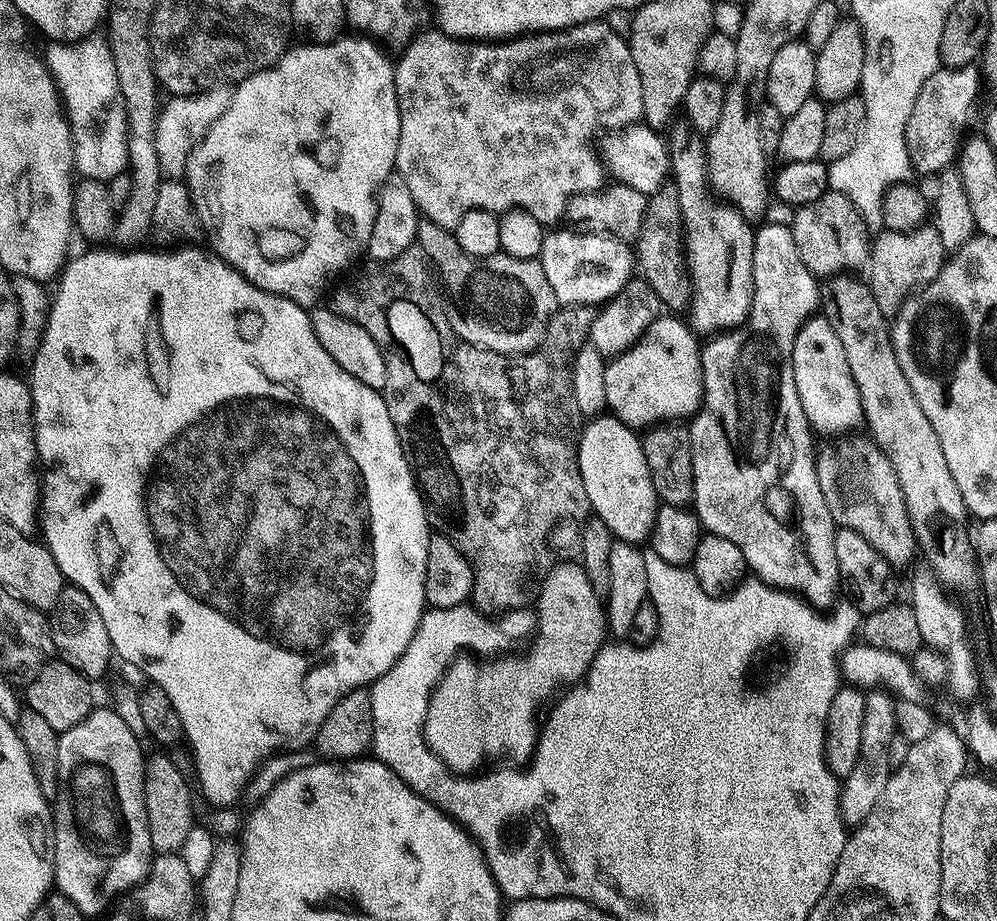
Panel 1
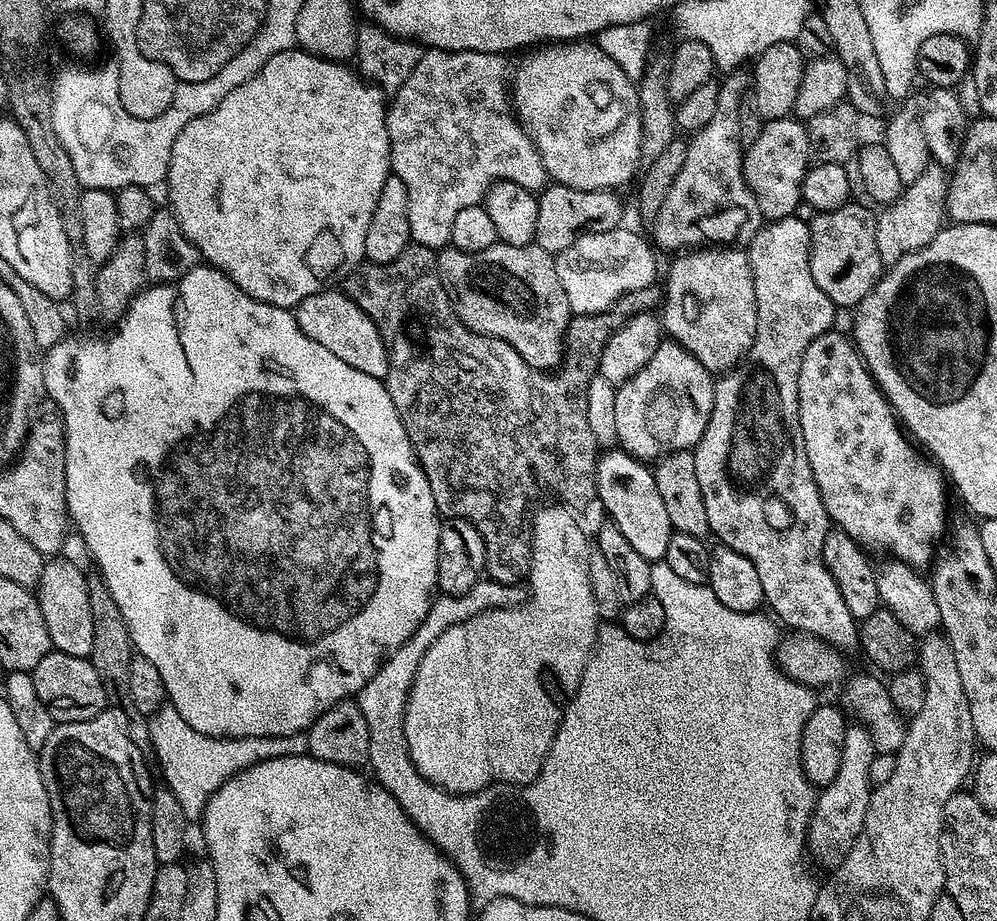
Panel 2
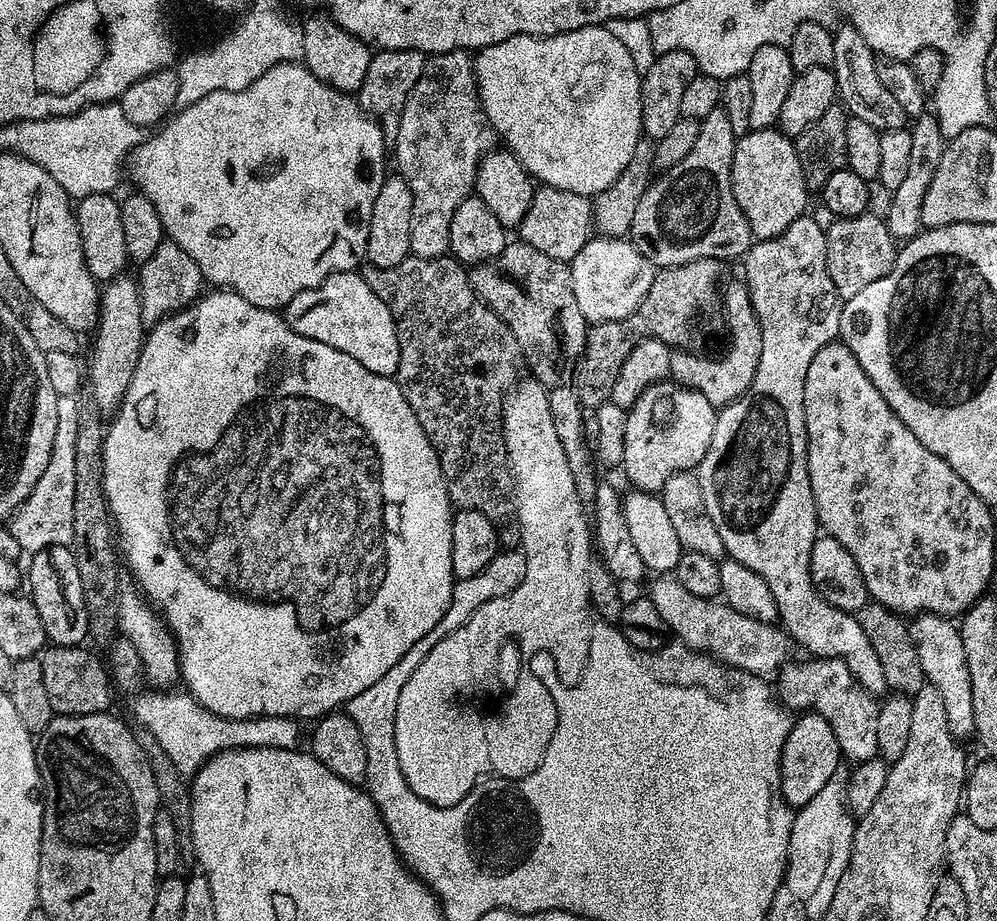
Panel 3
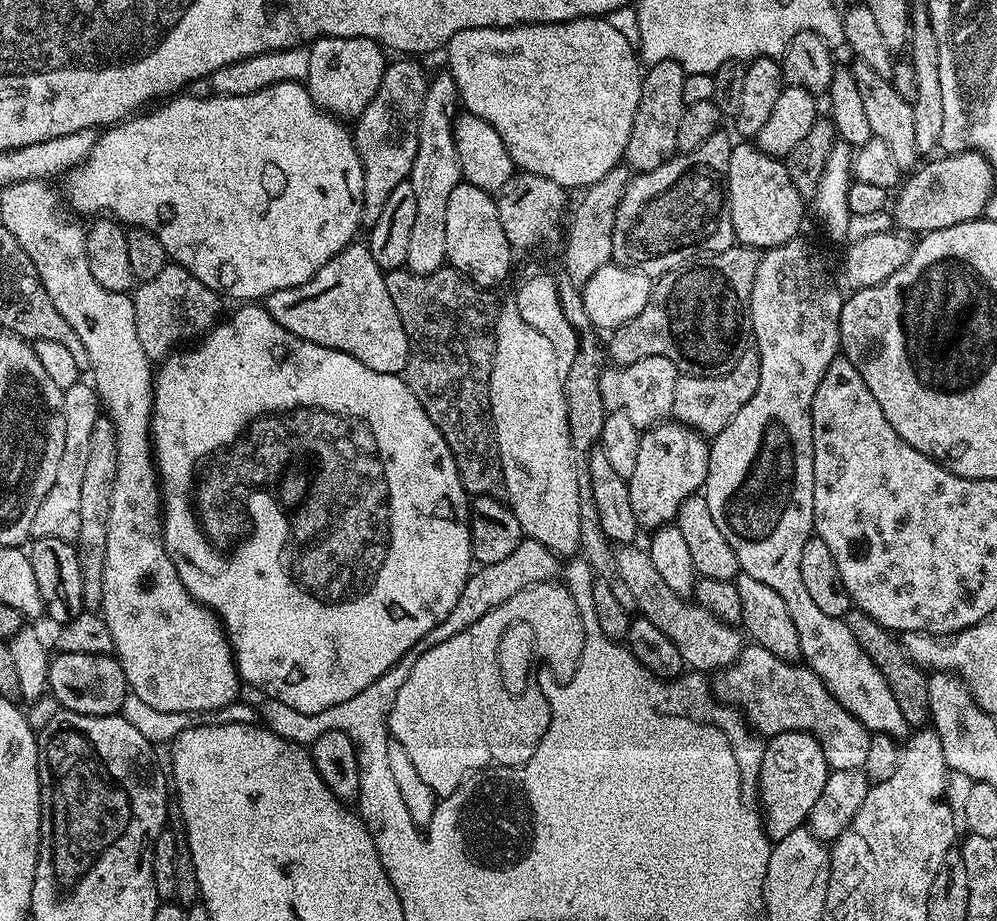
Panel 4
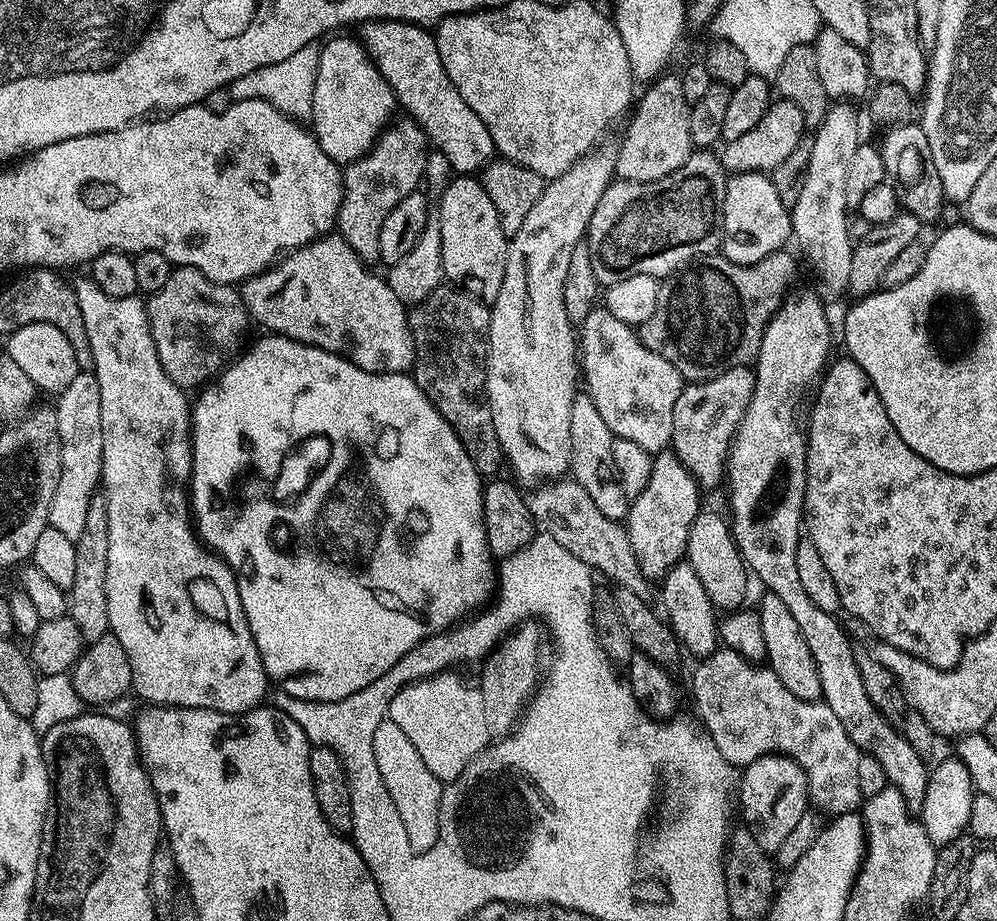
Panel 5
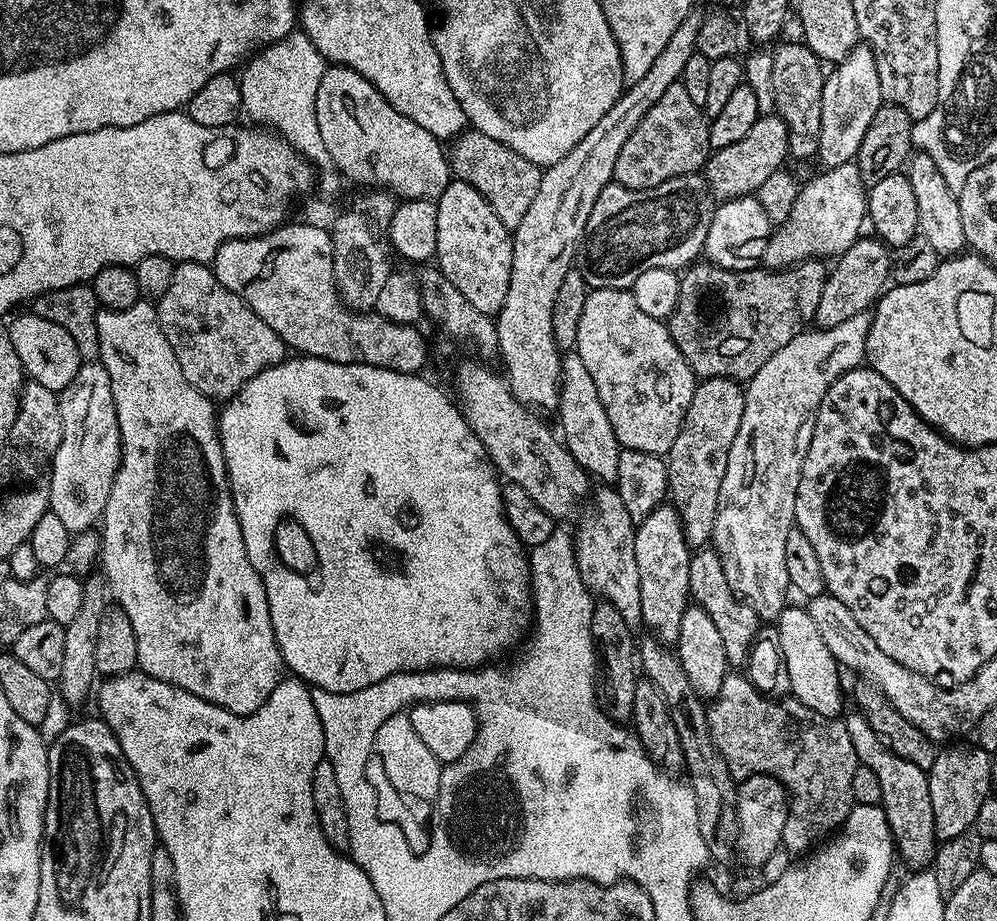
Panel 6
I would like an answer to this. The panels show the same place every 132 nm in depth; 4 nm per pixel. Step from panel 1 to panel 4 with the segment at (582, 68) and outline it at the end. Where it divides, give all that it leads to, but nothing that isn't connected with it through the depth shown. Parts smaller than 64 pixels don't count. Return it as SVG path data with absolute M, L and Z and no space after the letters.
M441 70L435 77L429 79L428 89L424 92L424 101L420 111L418 122L418 154L414 158L412 175L410 177L414 186L414 198L418 198L418 206L414 213L414 227L410 234L410 243L406 250L406 268L418 275L430 273L445 267L448 255L446 254L446 202L450 202L450 190L461 183L460 163L458 162L458 150L454 142L452 125L458 112L458 97L456 95L456 83L452 73Z

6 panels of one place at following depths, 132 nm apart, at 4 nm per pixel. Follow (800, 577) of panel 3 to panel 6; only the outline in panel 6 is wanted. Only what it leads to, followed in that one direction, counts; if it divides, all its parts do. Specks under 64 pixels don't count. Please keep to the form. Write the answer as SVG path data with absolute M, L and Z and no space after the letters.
M859 710L850 712L843 717L846 734L850 734L850 742L854 746L857 761L870 766L870 770L874 770L875 776L878 777L878 783L882 785L884 795L882 807L892 831L895 851L899 859L901 856L909 864L909 869L927 869L936 856L938 847L928 773L925 769L914 766L914 762L906 762L906 758L898 758L898 754L882 746L882 738L878 738L878 734L870 730L870 722L866 722L866 718Z

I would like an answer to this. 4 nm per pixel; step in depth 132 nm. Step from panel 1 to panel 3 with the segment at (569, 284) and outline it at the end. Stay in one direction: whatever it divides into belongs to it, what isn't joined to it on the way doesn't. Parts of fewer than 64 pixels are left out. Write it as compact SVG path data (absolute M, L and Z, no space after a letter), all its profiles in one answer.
M600 236L586 242L582 250L570 262L574 298L578 298L578 306L582 309L585 320L592 324L607 324L624 320L633 315L643 305L646 290L650 290L650 282L654 282L657 269L632 244L631 239L615 236Z

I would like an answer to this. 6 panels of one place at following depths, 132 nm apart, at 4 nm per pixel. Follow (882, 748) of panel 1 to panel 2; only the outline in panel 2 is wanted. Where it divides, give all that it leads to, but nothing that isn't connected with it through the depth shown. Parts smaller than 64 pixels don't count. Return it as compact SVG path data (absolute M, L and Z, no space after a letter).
M856 722L846 730L846 742L842 744L842 766L838 766L838 774L834 774L834 782L830 782L825 788L819 789L816 805L812 811L812 821L808 824L806 848L811 859L825 864L828 870L836 867L843 860L846 853L854 846L858 834L862 830L862 822L866 822L866 810L870 806L873 784L870 782L870 764L877 755L874 738L863 724Z

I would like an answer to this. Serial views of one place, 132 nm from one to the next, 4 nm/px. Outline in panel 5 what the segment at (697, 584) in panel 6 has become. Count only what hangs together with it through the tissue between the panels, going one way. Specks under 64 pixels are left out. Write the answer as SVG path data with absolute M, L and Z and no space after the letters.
M702 510L690 526L690 538L686 542L686 562L694 566L710 602L718 610L735 610L745 607L750 573L732 536L732 525L716 512Z

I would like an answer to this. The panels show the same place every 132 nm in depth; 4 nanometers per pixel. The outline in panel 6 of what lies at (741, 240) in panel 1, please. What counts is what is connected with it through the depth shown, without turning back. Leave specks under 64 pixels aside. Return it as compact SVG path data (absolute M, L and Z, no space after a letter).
M709 376L701 379L694 390L694 398L690 398L690 406L684 411L684 421L678 430L678 438L674 438L674 446L666 454L668 466L668 491L670 493L670 503L680 516L682 530L688 543L689 549L705 547L711 541L714 534L714 518L718 514L718 494L722 490L722 478L726 478L726 462L730 454L730 446L734 446L734 434L738 434L738 426L742 422L742 410L744 409L744 388L737 381L727 380L725 376Z

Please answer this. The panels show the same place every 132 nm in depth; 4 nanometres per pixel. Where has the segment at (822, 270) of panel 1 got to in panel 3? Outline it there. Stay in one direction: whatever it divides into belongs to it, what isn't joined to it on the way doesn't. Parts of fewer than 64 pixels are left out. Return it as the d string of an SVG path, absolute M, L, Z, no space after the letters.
M867 211L861 216L833 219L833 224L827 225L826 266L843 301L854 297L871 282L878 282L878 278L888 273L896 261L898 241L890 234L887 219L883 215L872 215L871 211Z

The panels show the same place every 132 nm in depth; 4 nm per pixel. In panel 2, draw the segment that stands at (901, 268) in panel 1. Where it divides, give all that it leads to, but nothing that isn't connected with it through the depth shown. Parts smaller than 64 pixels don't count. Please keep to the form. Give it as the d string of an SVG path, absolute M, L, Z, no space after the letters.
M930 162L922 170L922 174L918 174L917 180L906 184L899 198L877 215L878 254L884 265L891 266L898 263L906 254L914 250L922 250L940 233L941 228L945 227L944 206L948 197L949 179L949 169L943 168L938 163Z

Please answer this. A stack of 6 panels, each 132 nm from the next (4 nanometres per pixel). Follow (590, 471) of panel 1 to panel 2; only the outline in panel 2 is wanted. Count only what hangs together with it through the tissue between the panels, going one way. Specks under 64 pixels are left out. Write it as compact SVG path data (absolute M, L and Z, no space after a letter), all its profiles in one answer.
M605 451L596 462L596 494L598 504L612 515L609 516L611 523L622 530L626 542L630 542L630 546L634 546L634 550L649 562L663 561L673 531L652 477L652 468L645 461L634 459L629 452Z

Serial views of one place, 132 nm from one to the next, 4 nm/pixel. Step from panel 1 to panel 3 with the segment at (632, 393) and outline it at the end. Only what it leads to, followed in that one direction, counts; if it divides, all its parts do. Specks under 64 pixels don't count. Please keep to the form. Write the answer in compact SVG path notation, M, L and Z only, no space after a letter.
M671 379L650 385L638 402L627 409L622 472L628 475L631 487L637 492L659 494L666 480L674 474L699 469L706 450L710 450L710 438L714 438L717 411L702 394L683 388Z

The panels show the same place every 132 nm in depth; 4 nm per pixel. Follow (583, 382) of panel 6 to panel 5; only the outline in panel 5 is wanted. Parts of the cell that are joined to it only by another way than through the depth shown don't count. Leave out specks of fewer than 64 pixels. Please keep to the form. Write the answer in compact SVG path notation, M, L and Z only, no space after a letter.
M577 394L570 406L570 465L571 479L576 481L594 501L594 506L606 514L606 518L627 521L630 497L622 490L622 478L618 478L618 466L614 466L614 437L610 426L606 426L598 406L586 394Z

